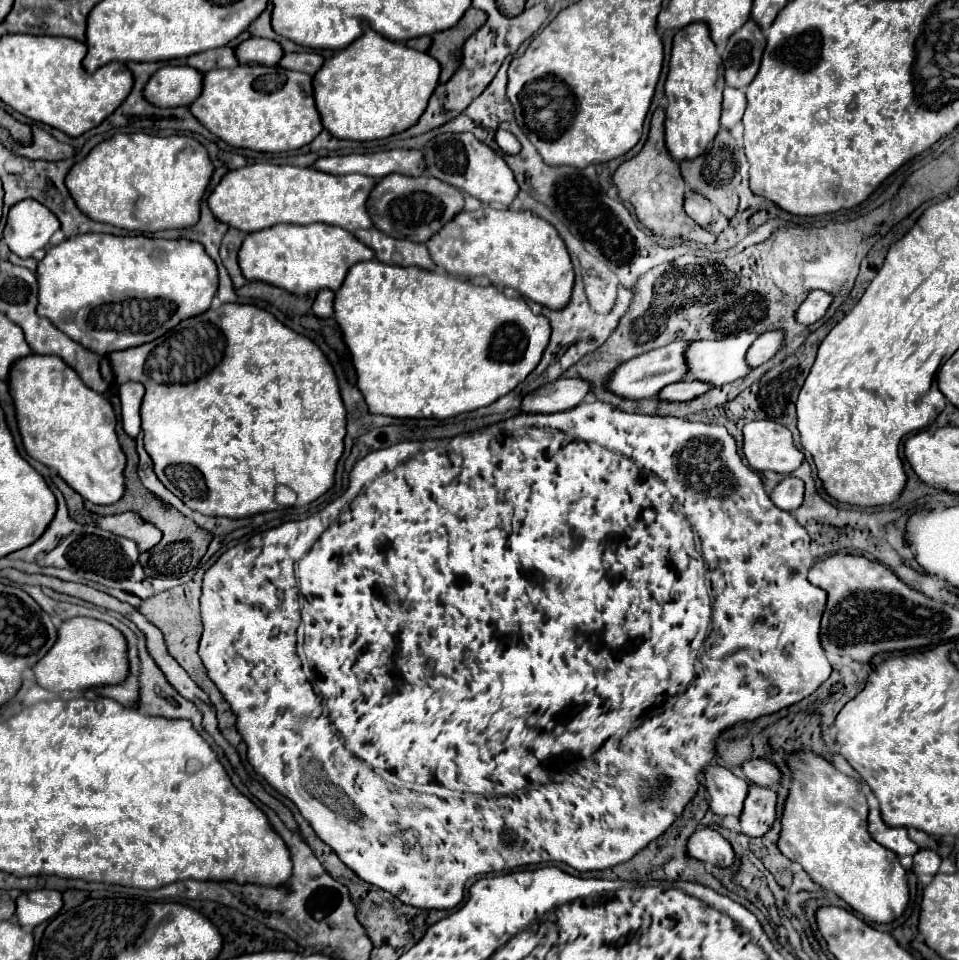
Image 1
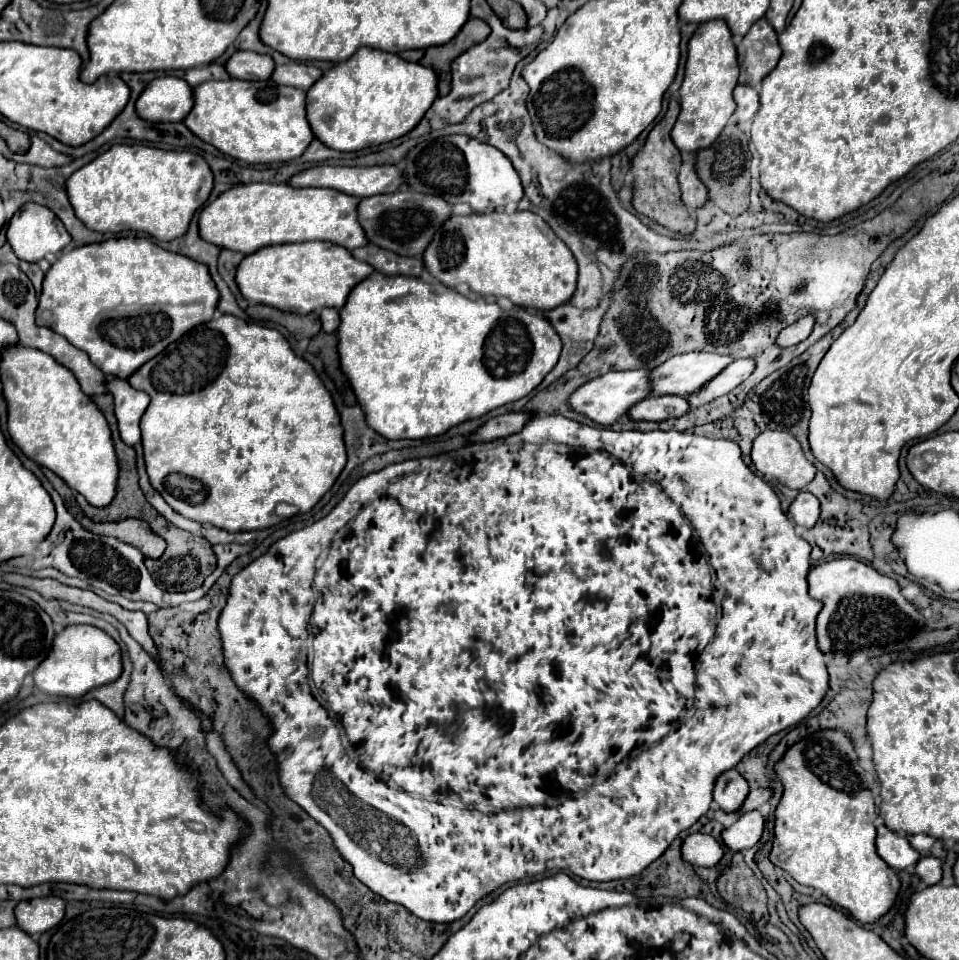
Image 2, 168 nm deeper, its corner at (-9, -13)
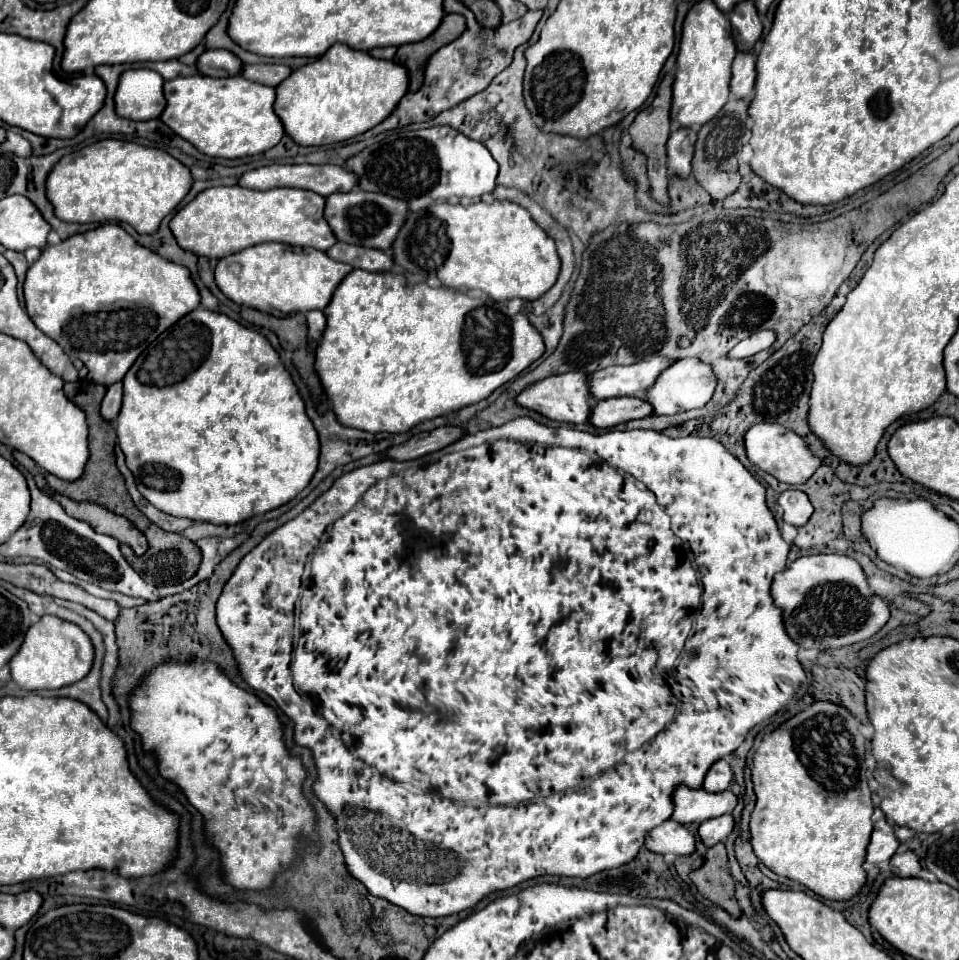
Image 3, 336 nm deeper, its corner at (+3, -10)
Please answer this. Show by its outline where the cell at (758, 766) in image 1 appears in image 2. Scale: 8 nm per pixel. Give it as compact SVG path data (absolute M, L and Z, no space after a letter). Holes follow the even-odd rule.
M757 787L757 789L753 789L753 791L749 793L745 805L741 807L741 811L753 811L753 809L759 809L761 805L769 803L771 795L773 795L773 791L771 791L769 787Z

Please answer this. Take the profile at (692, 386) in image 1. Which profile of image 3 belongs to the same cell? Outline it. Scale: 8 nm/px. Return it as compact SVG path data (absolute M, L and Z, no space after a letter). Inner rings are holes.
M633 396L607 398L607 400L597 402L591 408L589 422L595 428L611 428L611 426L617 426L627 420L645 418L649 414L651 414L651 406L641 398L633 398Z

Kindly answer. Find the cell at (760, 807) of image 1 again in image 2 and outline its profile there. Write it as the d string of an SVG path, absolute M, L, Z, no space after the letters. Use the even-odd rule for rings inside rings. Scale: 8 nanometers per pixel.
M747 811L741 813L737 823L733 823L723 831L723 841L731 851L745 851L761 841L763 829L765 829L765 819L761 811Z

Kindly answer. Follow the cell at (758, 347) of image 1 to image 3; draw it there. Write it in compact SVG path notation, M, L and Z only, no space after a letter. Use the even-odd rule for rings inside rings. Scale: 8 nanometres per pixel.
M685 358L673 362L659 374L655 384L645 392L645 400L651 404L655 416L673 416L693 408L703 408L711 400L713 386L715 378L709 366L705 366L705 362L699 362L697 358Z

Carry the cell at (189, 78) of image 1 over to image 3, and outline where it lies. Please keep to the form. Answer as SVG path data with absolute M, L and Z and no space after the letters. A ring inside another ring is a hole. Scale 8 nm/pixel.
M149 68L125 70L119 78L115 92L117 116L129 120L153 120L159 118L165 108L163 78Z

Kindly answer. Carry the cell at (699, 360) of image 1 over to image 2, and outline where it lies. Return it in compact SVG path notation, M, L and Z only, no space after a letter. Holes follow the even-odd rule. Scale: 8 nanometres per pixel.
M683 353L653 369L653 395L681 395L689 397L701 391L713 377L717 377L733 357L719 353Z

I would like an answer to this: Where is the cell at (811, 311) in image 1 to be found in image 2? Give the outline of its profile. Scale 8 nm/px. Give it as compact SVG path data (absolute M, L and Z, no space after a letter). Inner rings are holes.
M805 315L803 319L795 321L795 323L789 325L785 331L781 331L779 337L777 337L777 343L783 345L783 347L797 345L797 343L805 341L805 339L811 335L813 327L815 327L815 319L813 319L811 315Z

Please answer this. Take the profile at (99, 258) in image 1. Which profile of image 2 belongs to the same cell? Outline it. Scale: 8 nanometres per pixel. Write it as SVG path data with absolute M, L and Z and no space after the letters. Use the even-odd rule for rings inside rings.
M123 237L105 243L91 243L65 251L45 273L43 291L37 307L37 325L63 335L73 347L85 351L95 367L107 375L127 379L145 361L159 355L169 343L177 341L189 329L211 321L219 303L219 291L209 269L185 255L165 251L149 239Z

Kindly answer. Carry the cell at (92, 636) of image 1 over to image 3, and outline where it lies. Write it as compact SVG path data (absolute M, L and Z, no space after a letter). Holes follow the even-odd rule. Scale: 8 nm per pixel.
M43 616L27 630L21 648L9 662L9 670L13 682L23 690L57 690L85 678L91 664L93 644L89 636L71 622L57 616Z

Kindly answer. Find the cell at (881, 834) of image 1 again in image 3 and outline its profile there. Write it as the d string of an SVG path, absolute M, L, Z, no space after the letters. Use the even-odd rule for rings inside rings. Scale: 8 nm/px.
M879 818L875 822L875 830L867 848L865 862L873 862L873 864L887 862L897 852L897 848L899 848L899 840L893 834L893 826L885 818Z

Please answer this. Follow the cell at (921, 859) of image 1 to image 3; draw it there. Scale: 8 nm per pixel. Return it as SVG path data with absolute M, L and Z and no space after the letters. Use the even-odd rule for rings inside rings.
M905 850L905 852L897 852L891 858L891 870L895 876L917 876L921 872L921 864L919 858L913 850Z

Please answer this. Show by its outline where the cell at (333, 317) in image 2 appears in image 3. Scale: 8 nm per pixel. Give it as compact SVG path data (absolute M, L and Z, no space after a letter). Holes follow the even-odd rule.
M319 310L307 312L307 328L309 328L309 338L319 342L321 336L323 336L323 330L325 330L325 316L323 316L323 312L319 312Z

